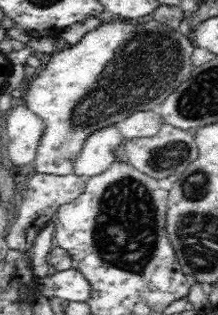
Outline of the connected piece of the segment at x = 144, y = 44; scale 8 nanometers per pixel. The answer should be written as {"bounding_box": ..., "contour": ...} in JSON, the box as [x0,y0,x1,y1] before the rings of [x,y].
{"bounding_box":[24,18,193,174],"contour":[[[148,18],[100,25],[96,30],[86,33],[78,44],[52,54],[44,70],[32,78],[24,91],[26,109],[44,121],[44,132],[38,142],[34,170],[40,174],[70,174],[73,172],[73,160],[79,155],[90,135],[115,125],[132,113],[157,110],[159,104],[192,74],[193,48],[192,37],[183,36],[177,29]]]}

